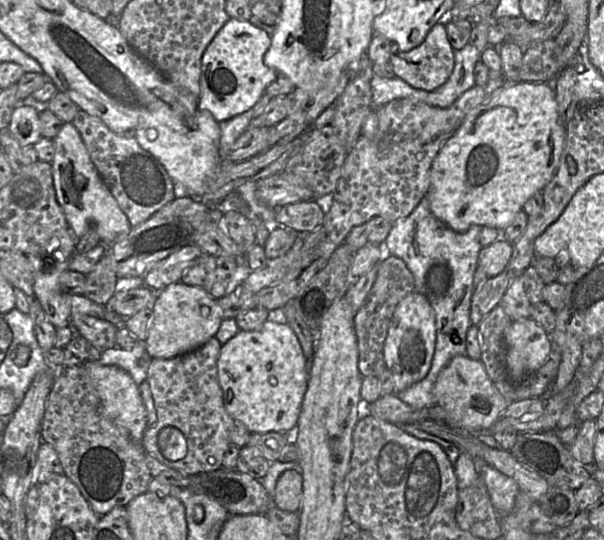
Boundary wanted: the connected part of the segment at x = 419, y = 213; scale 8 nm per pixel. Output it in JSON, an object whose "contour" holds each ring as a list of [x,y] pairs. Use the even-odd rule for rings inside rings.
{"contour":[[[426,195],[410,215],[393,223],[384,242],[385,253],[399,257],[406,263],[414,276],[415,291],[428,299],[435,312],[436,343],[430,370],[424,379],[395,394],[415,409],[435,405],[433,387],[438,374],[452,358],[466,355],[466,335],[472,326],[470,306],[474,292],[474,273],[482,249],[482,228],[481,225],[472,225],[464,233],[455,232],[431,213]]]}

